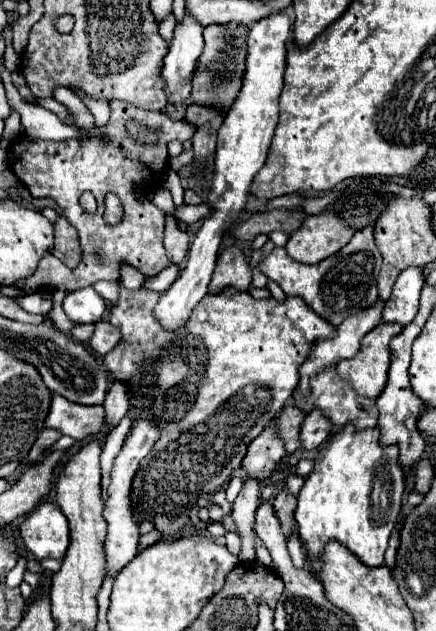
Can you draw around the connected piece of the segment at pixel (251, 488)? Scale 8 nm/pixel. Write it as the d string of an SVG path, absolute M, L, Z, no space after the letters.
M244 479L244 487L238 495L238 499L232 505L232 521L236 527L236 533L242 539L242 549L238 553L240 561L252 561L254 559L254 547L256 547L256 533L254 533L254 513L260 505L260 483L254 479Z

